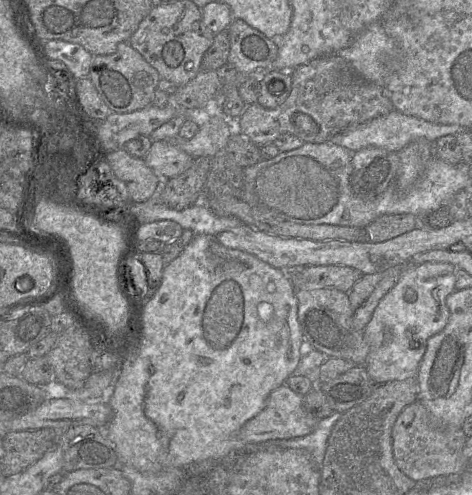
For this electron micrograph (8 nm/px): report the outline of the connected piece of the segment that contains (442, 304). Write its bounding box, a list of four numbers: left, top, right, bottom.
[364,262,456,385]

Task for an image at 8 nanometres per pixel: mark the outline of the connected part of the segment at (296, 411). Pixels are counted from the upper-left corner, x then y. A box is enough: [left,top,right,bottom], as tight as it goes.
[240,385,319,445]

